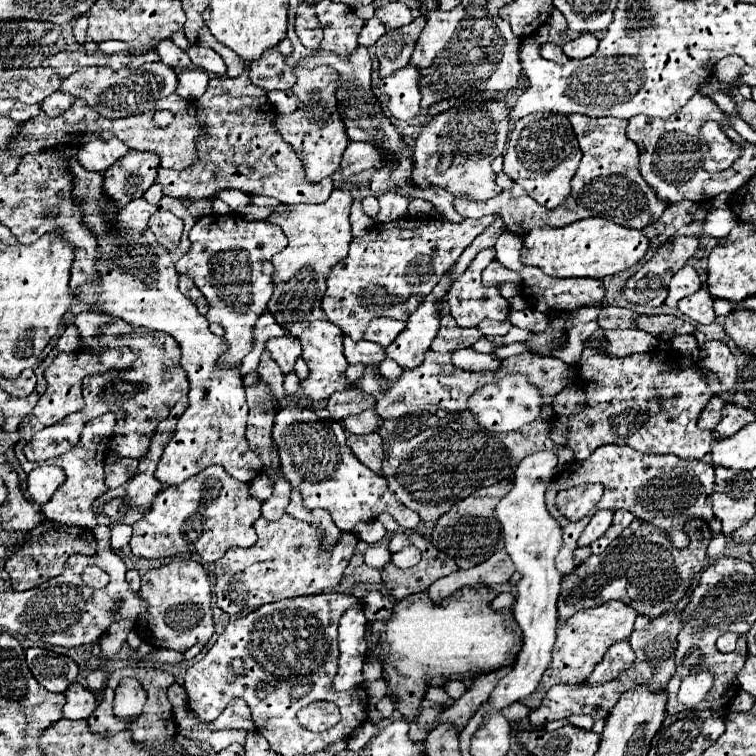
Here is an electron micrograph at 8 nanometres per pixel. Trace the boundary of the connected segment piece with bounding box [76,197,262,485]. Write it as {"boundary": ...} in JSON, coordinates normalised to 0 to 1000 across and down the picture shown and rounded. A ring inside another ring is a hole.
{"boundary":[[[190,261],[172,266],[156,282],[151,306],[130,313],[132,372],[106,380],[101,390],[108,401],[130,401],[132,411],[159,419],[177,433],[193,433],[228,443],[241,462],[238,483],[251,501],[251,538],[238,552],[225,586],[217,591],[206,618],[209,636],[214,636],[214,642],[235,642],[275,615],[294,615],[304,631],[315,636],[333,636],[347,623],[347,607],[328,591],[323,575],[328,536],[317,488],[286,485],[286,475],[299,462],[299,454],[294,446],[275,438],[272,419],[265,417],[259,403],[235,385],[235,358],[230,356],[230,348],[249,335],[249,308],[257,295],[259,290],[249,284],[238,263],[214,261],[209,271],[196,269]],[[206,279],[228,279],[243,292],[243,311],[230,332],[220,332],[212,324],[201,329],[193,316],[185,316],[196,303],[198,284]]]}

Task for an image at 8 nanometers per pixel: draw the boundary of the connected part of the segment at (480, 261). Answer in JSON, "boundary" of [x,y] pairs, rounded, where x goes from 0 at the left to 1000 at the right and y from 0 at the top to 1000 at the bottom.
{"boundary":[[[640,329],[630,337],[630,343],[619,351],[619,356],[598,374],[590,396],[595,403],[595,414],[603,422],[603,427],[608,433],[630,433],[638,422],[653,422],[653,425],[667,425],[675,414],[675,401],[661,390],[661,380],[656,377],[638,377],[638,358],[646,353],[646,348],[651,348],[656,343],[656,332]]]}

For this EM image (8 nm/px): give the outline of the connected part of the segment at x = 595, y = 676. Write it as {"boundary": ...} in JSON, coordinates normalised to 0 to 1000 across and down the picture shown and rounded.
{"boundary":[[[831,845],[812,851],[812,853],[802,861],[799,872],[788,880],[788,885],[786,885],[786,890],[778,896],[778,901],[780,901],[783,906],[791,906],[791,903],[799,903],[799,901],[804,901],[804,898],[817,896],[817,890],[820,890],[823,885],[828,885],[828,882],[839,874],[839,869],[841,869],[841,866],[839,866]]]}

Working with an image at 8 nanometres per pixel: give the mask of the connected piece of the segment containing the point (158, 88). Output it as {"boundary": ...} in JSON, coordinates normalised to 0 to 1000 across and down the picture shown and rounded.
{"boundary":[[[193,83],[177,91],[146,91],[146,89],[108,89],[85,107],[85,123],[111,131],[122,144],[130,144],[138,155],[169,155],[177,149],[193,149],[204,144],[204,134],[222,128],[235,115],[235,99],[228,89],[209,83]]]}

